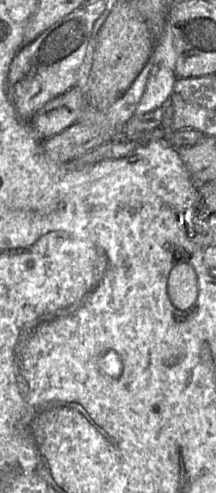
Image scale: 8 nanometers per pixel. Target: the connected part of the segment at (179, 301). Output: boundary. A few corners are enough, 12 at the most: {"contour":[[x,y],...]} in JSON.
{"contour":[[189,264],[171,269],[167,293],[179,310],[198,296],[198,280]]}

